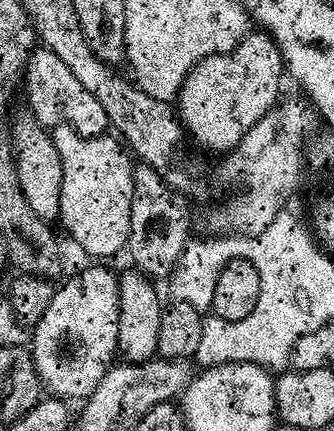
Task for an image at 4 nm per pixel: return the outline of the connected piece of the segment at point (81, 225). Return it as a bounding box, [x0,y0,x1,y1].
[50,125,133,260]

